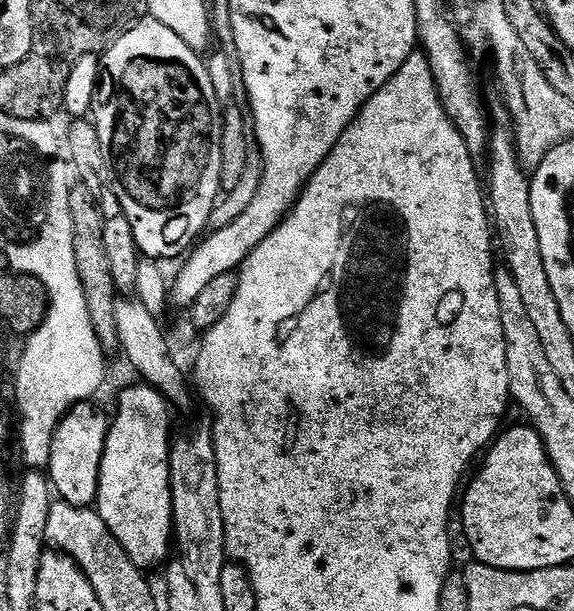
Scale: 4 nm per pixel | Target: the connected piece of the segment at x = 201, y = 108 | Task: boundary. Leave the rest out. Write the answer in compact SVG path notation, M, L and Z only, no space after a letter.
M143 18L135 28L129 28L119 40L115 40L100 56L100 83L94 94L92 123L100 134L100 146L104 146L104 158L110 164L110 175L114 177L114 189L132 222L132 234L136 234L136 246L145 259L167 262L185 257L195 247L196 241L207 231L214 205L220 199L220 154L222 153L222 106L216 100L215 87L209 78L207 61L199 53L179 38L173 30L168 30L153 18Z

